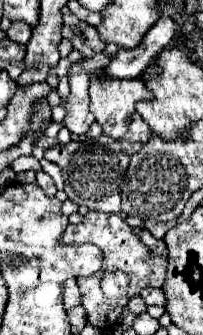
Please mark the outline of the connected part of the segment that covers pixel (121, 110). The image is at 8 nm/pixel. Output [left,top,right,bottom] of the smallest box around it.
[90,70,152,138]

